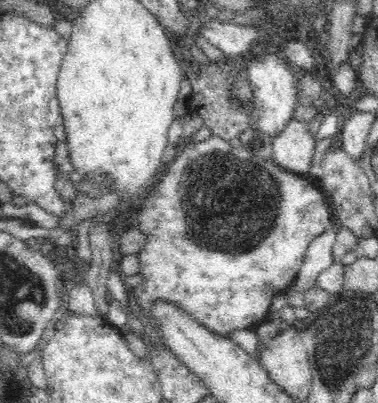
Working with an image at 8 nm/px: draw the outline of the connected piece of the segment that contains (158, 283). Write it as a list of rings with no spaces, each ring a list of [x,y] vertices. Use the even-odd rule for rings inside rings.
[[[211,135],[204,141],[193,141],[185,147],[178,150],[178,156],[164,166],[156,185],[152,186],[141,203],[141,211],[133,217],[133,224],[146,235],[144,248],[137,252],[140,259],[140,276],[143,277],[141,285],[133,288],[136,304],[142,308],[145,318],[153,324],[155,320],[151,316],[147,316],[149,308],[154,301],[170,301],[180,309],[184,309],[188,315],[192,315],[198,323],[203,324],[214,334],[228,337],[234,330],[240,328],[255,329],[259,324],[266,322],[271,313],[270,305],[272,299],[283,293],[292,284],[292,281],[298,276],[303,262],[308,245],[324,231],[333,228],[333,215],[330,214],[329,202],[322,194],[319,188],[313,184],[307,176],[303,177],[296,175],[293,172],[284,170],[281,166],[276,165],[272,159],[266,160],[252,154],[251,151],[234,148],[229,140],[224,140],[220,136]]]

